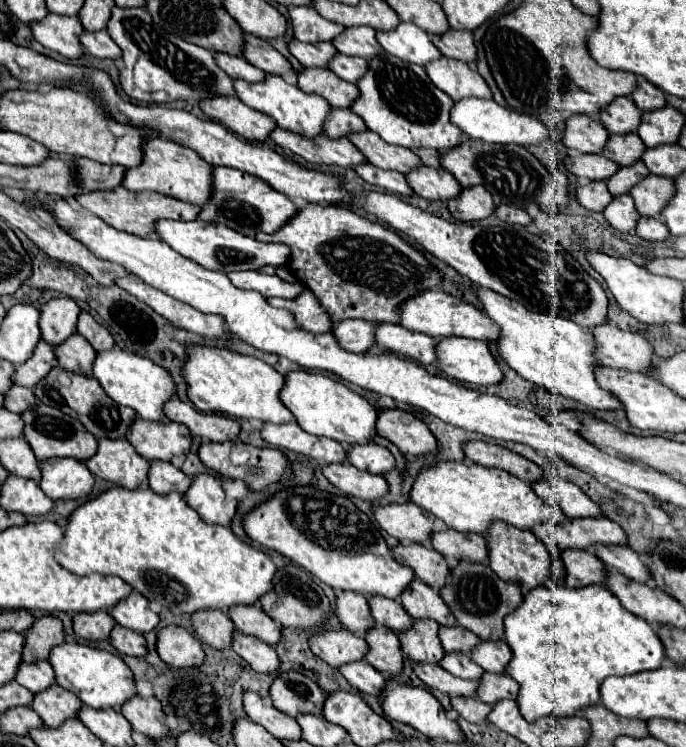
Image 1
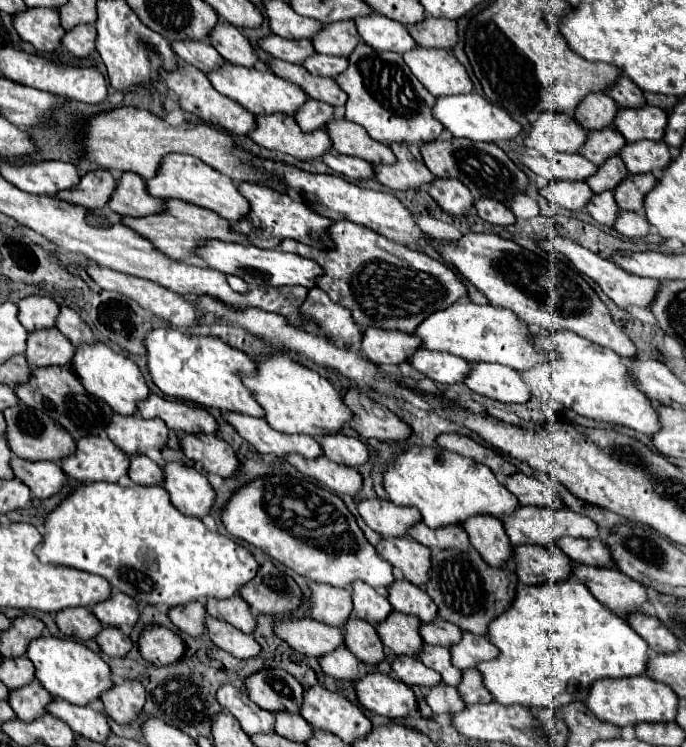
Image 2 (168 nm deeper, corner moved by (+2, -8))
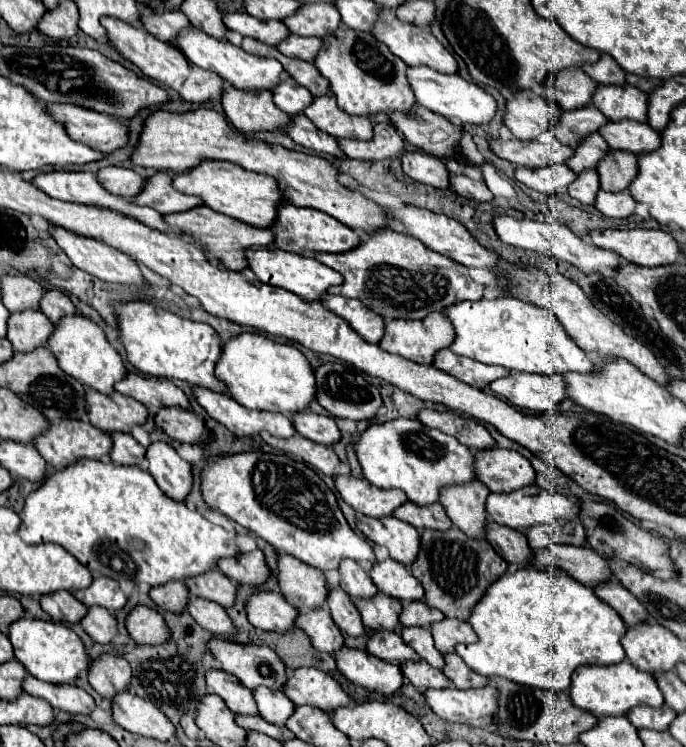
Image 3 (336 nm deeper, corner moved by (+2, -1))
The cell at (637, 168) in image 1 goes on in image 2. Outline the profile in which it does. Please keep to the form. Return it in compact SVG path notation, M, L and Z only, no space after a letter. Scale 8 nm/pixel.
M610 157L602 167L598 167L598 173L590 177L586 183L594 193L604 193L604 191L614 191L622 179L626 179L628 169L622 165L620 157Z

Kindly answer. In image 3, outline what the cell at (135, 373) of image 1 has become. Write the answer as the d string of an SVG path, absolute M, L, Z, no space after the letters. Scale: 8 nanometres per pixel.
M68 314L66 318L54 324L54 330L48 338L48 350L58 360L58 366L80 380L84 386L92 386L102 394L114 392L114 382L126 376L126 368L122 364L120 354L108 344L102 328L94 324L90 318L82 314Z

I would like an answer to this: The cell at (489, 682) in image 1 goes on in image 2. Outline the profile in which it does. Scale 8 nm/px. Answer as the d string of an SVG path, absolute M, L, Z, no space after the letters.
M466 669L464 671L462 683L458 685L458 693L466 705L494 701L494 697L490 697L490 691L486 689L486 685L482 685L482 675L478 673L478 669Z

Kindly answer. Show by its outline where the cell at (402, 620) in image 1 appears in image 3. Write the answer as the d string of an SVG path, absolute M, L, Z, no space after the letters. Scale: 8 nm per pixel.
M344 558L340 562L338 572L340 572L340 588L348 592L352 598L370 598L378 592L370 574L358 562Z

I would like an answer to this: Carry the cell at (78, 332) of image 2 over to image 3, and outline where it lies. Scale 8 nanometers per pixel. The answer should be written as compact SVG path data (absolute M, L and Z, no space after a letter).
M56 288L44 292L42 302L40 302L40 310L42 310L42 314L48 316L50 322L58 322L62 316L76 312L70 298L66 294L62 294L60 290L56 290Z

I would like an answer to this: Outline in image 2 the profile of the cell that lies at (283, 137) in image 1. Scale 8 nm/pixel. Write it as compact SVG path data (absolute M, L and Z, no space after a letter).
M276 113L256 119L258 127L254 129L254 133L248 133L248 137L260 147L292 155L300 161L322 159L322 155L332 149L332 141L324 129L304 133L302 129L298 129L294 117Z

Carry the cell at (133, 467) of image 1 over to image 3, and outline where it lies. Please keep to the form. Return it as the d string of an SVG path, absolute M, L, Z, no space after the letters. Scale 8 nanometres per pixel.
M66 420L66 422L56 422L50 424L46 428L46 432L38 434L34 438L34 448L40 452L40 456L54 468L64 468L72 462L76 462L78 458L94 458L94 460L108 460L108 452L110 452L110 436L102 430L98 430L96 426L92 426L90 422L82 422L82 420Z

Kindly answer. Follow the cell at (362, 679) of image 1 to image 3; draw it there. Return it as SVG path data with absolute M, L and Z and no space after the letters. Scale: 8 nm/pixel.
M320 608L320 610L298 610L296 626L306 630L314 648L320 652L332 654L338 648L342 648L342 644L344 644L344 638L340 634L338 626L334 626L332 616L324 608Z

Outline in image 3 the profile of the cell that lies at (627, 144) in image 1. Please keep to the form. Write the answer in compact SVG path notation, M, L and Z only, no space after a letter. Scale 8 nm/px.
M590 104L586 110L562 110L562 114L558 114L558 122L554 122L552 132L562 144L576 146L586 134L596 132L606 122L608 118Z

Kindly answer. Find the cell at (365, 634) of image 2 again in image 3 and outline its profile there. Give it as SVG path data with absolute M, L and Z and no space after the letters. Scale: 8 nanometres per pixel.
M330 588L330 594L326 596L326 602L328 602L328 608L330 608L330 614L332 614L332 620L336 622L336 626L350 634L350 636L364 636L364 624L362 624L362 618L358 614L358 610L354 608L350 596L340 588Z

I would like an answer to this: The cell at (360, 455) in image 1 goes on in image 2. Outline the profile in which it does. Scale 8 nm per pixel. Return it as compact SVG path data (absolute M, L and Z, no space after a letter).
M342 433L322 437L320 445L324 449L324 457L348 467L360 467L370 459L368 447L360 439Z

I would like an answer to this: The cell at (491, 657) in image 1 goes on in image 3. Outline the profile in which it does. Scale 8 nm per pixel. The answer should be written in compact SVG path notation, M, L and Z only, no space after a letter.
M444 618L442 622L436 622L434 626L430 626L430 632L434 634L434 646L442 652L442 654L448 654L448 652L454 652L454 646L456 644L470 644L470 642L476 642L476 634L472 630L472 626L464 620L458 620L458 618Z

